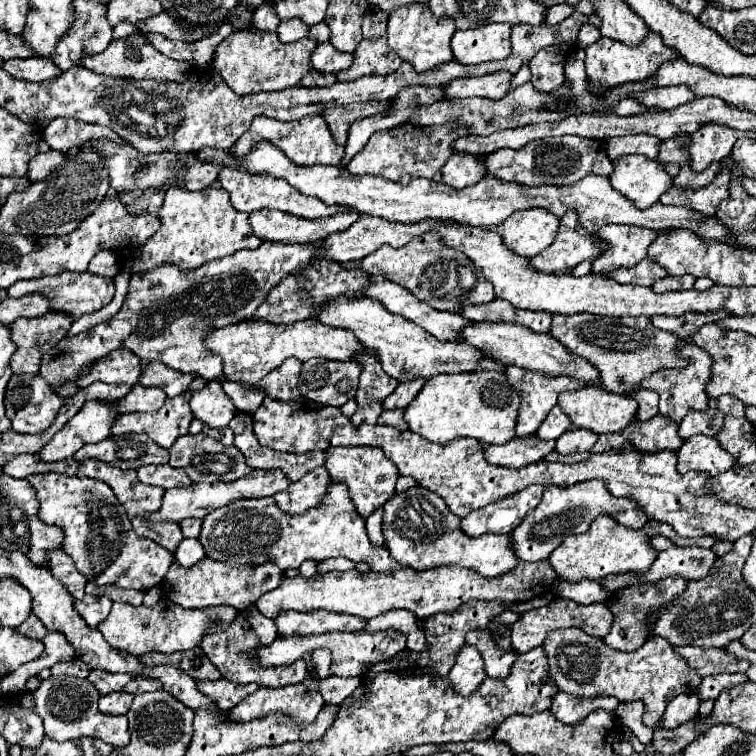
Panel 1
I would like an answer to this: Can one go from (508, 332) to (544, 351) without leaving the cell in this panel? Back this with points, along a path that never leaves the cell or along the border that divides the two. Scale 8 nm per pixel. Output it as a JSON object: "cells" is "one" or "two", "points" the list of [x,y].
{"cells":"one","points":[[526,339]]}

